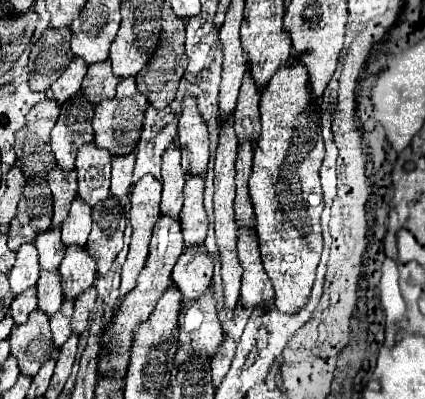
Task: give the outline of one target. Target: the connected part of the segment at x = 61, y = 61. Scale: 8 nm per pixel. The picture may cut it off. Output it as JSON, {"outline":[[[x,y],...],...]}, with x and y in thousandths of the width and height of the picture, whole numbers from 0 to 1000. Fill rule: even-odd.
{"outline":[[[115,68],[73,118],[68,138],[73,228],[106,228],[129,198],[139,198],[148,173],[158,173],[158,163],[172,153],[162,98],[167,98],[162,68],[139,73]],[[120,83],[129,83],[129,93],[120,93]]]}

